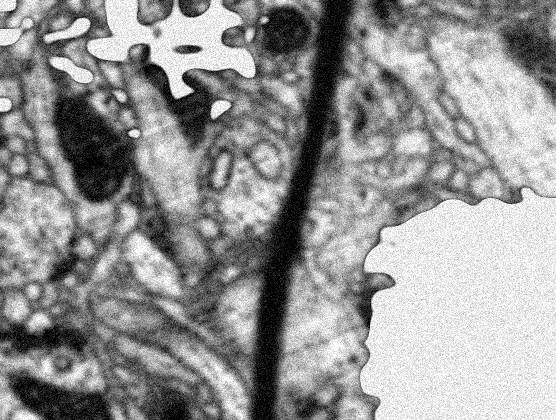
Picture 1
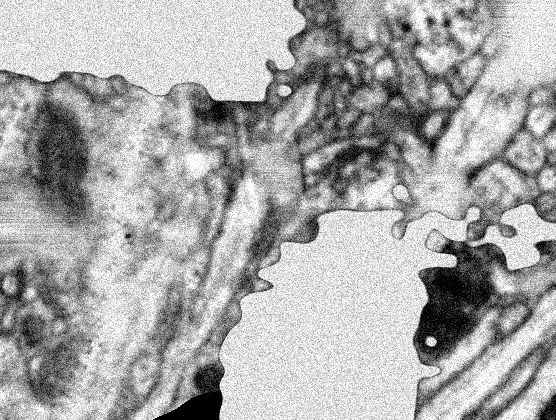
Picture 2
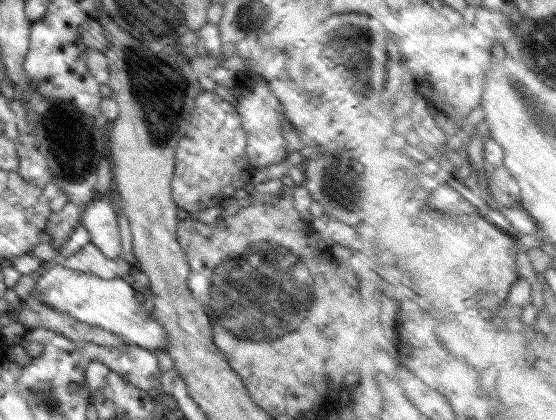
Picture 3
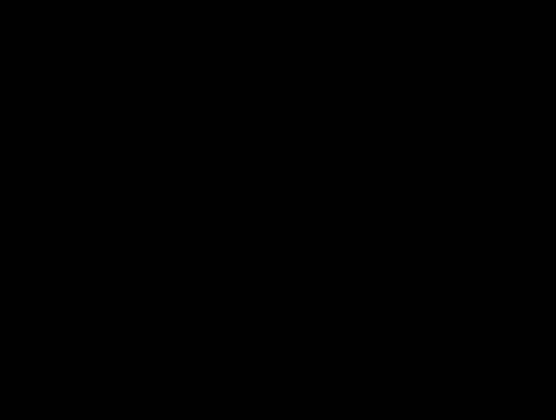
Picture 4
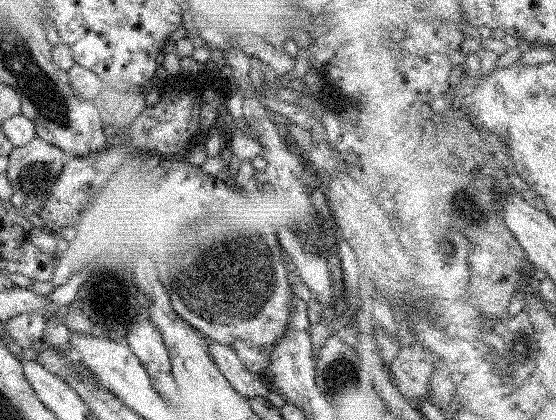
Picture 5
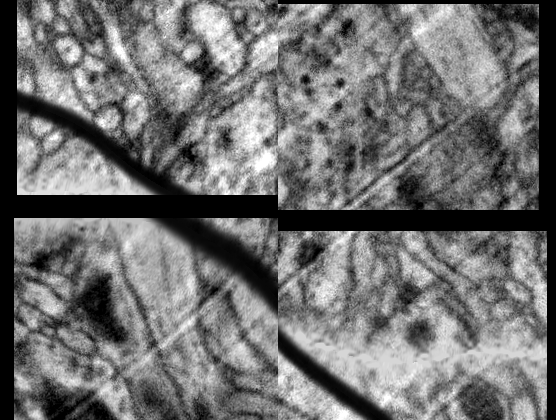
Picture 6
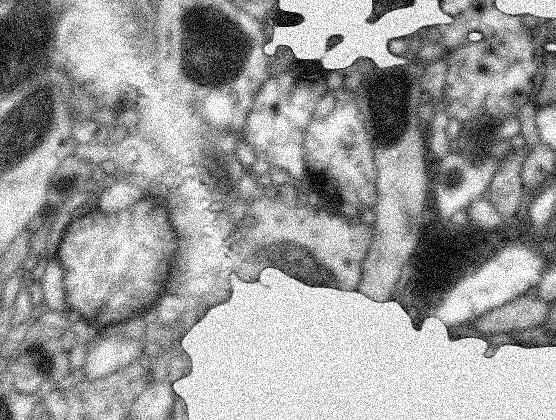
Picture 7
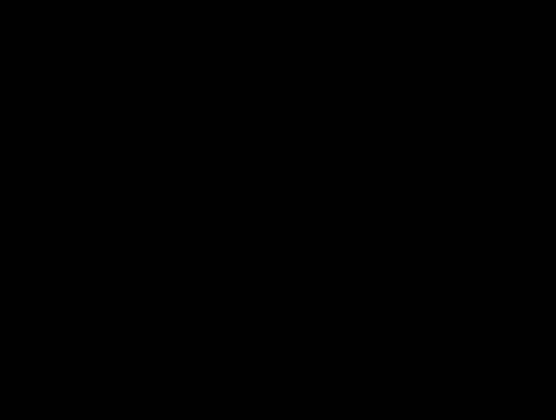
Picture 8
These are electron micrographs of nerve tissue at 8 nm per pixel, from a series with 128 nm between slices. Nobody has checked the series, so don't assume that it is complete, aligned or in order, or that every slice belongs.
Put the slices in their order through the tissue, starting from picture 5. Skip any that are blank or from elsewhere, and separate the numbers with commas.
5, 2, 6, 1, 3, 7

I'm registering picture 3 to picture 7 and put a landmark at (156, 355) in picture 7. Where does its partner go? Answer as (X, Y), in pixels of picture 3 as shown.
(399, 337)

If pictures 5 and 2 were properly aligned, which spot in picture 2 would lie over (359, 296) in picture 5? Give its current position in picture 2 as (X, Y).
(192, 294)

